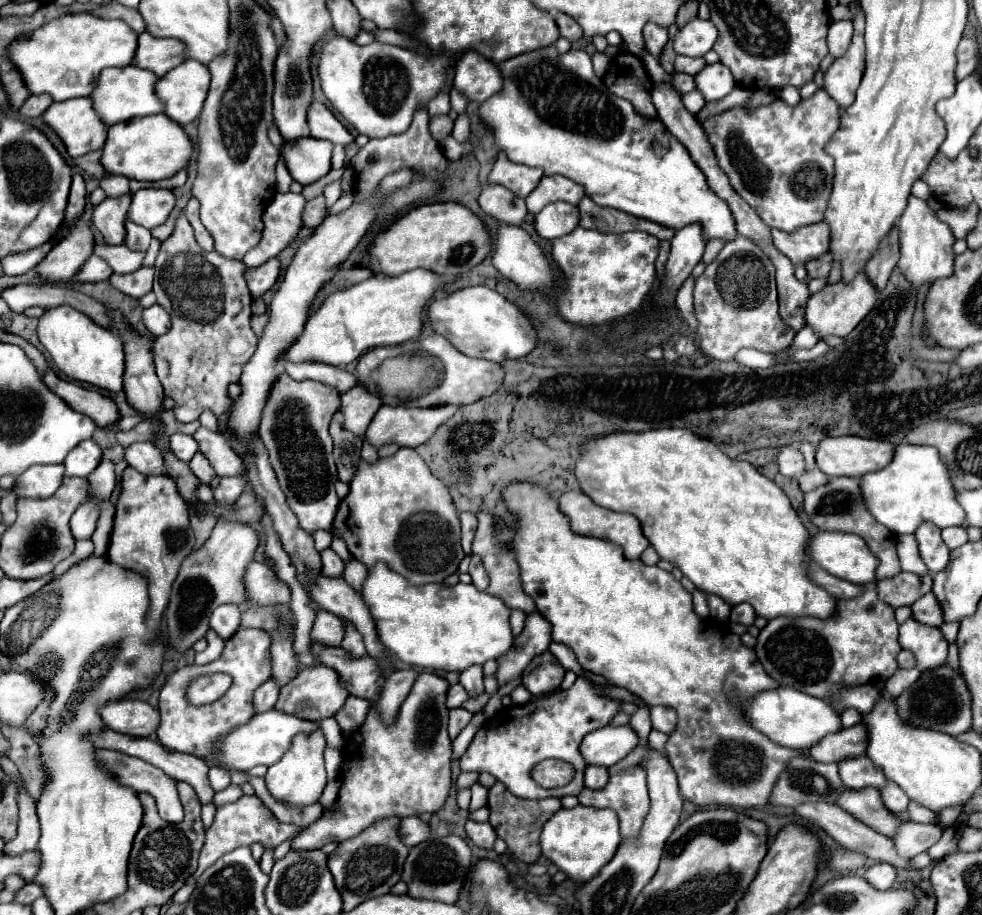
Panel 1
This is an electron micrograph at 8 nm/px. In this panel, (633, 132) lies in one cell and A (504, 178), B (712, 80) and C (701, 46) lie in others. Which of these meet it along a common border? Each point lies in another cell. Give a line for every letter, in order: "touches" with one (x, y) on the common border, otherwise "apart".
A: touches (520, 163)
B: apart
C: apart

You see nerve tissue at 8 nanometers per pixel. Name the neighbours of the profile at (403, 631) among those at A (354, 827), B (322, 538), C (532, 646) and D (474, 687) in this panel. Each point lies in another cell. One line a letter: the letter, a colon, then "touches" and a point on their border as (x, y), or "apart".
A: touches (430, 670)
B: apart
C: touches (507, 650)
D: touches (471, 666)

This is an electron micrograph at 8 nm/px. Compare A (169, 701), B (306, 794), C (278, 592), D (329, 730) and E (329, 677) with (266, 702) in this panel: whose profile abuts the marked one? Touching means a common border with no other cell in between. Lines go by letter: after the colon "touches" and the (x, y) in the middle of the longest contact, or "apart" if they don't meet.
A: touches (253, 694)
B: apart
C: apart
D: apart
E: touches (277, 698)

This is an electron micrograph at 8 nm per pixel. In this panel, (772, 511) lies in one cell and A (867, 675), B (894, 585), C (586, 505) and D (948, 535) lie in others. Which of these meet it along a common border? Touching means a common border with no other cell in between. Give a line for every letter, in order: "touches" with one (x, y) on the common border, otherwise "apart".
A: touches (806, 615)
B: apart
C: touches (617, 511)
D: apart

